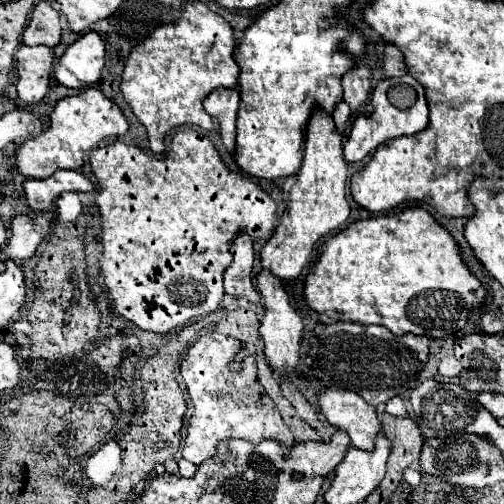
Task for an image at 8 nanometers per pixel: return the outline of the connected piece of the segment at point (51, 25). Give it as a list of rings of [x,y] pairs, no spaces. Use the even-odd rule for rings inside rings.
[[[38,3],[36,9],[32,11],[30,23],[22,35],[24,45],[46,45],[46,47],[56,47],[60,43],[60,13],[48,5],[48,3]]]

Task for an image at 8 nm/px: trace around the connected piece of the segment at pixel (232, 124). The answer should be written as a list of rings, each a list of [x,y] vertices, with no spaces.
[[[218,89],[204,99],[204,109],[220,123],[220,137],[228,151],[234,151],[238,103],[240,103],[238,89]]]

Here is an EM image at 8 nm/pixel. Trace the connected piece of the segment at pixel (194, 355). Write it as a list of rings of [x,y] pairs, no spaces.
[[[208,331],[208,333],[210,335],[202,335],[186,351],[178,367],[188,387],[190,399],[194,403],[194,415],[190,417],[182,457],[198,465],[216,453],[216,445],[222,439],[232,439],[232,437],[252,441],[252,443],[258,443],[260,439],[278,439],[286,447],[292,447],[294,439],[290,429],[284,425],[278,407],[264,393],[264,387],[258,381],[256,359],[246,357],[242,363],[242,371],[232,373],[228,369],[228,363],[242,349],[240,341],[228,335],[220,335],[216,331]]]

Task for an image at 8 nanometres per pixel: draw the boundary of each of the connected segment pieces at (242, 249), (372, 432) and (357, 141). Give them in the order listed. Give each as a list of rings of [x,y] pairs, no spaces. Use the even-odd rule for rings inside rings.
[[[242,233],[234,239],[230,253],[232,263],[224,271],[224,289],[228,295],[244,297],[256,305],[260,305],[260,293],[254,289],[252,283],[252,267],[254,267],[254,249],[252,249],[250,235]]]
[[[326,387],[318,393],[318,403],[330,425],[348,433],[350,443],[360,449],[372,449],[372,439],[380,431],[378,415],[354,391]]]
[[[410,75],[384,79],[374,87],[374,93],[372,93],[370,101],[366,103],[364,111],[356,115],[352,129],[350,129],[350,135],[348,135],[348,141],[344,143],[344,159],[346,159],[346,163],[362,161],[378,145],[382,145],[394,137],[414,135],[414,133],[422,131],[426,125],[428,125],[428,103],[426,103],[424,87],[420,83],[416,83],[416,79],[412,79]],[[396,99],[408,101],[406,107],[404,109],[396,107],[398,105]]]

